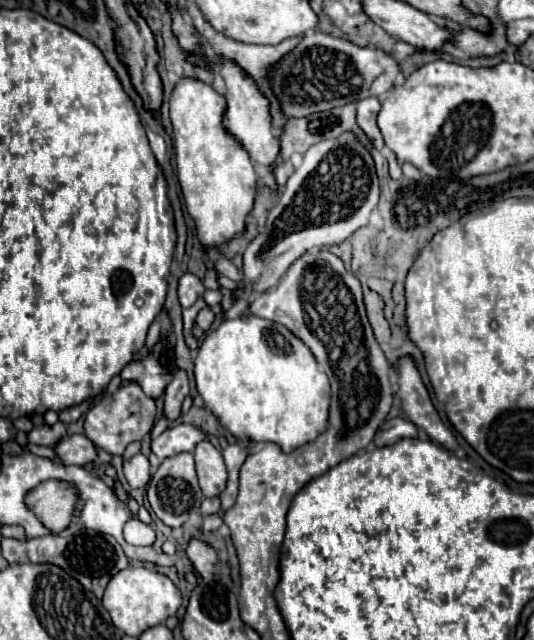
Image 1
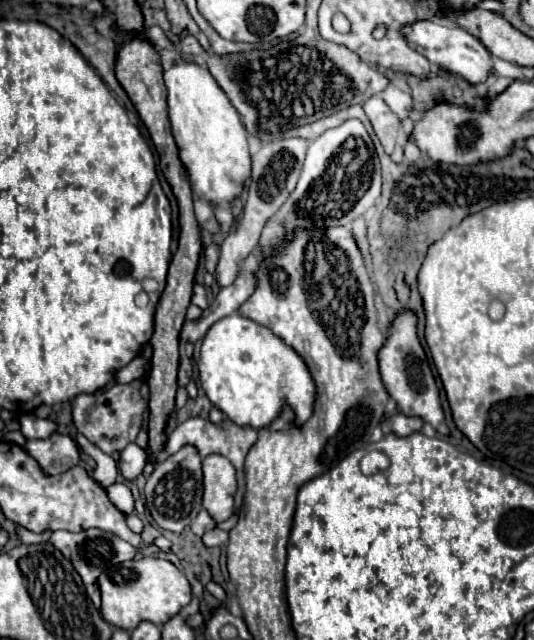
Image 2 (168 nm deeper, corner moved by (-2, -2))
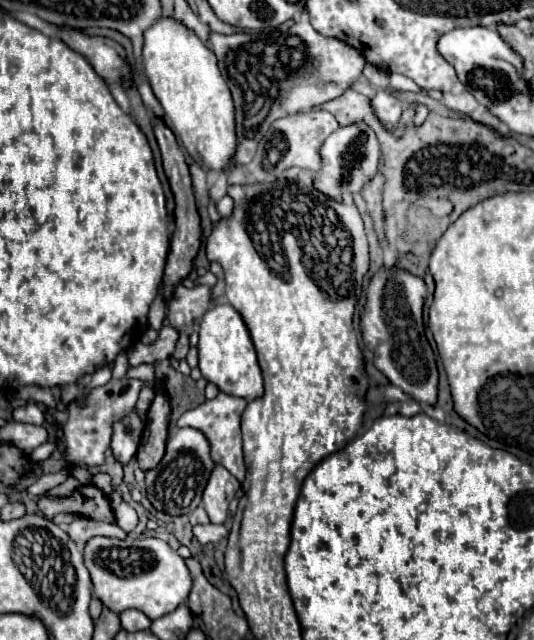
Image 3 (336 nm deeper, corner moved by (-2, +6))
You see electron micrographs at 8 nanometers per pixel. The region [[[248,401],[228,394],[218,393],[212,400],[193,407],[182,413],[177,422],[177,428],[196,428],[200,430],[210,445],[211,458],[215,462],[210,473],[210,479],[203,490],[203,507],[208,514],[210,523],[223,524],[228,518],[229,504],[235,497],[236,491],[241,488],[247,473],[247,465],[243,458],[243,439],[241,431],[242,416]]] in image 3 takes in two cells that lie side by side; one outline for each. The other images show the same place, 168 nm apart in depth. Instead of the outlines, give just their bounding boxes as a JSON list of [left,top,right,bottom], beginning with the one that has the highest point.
[[177,393,248,482],[203,463,241,524]]

